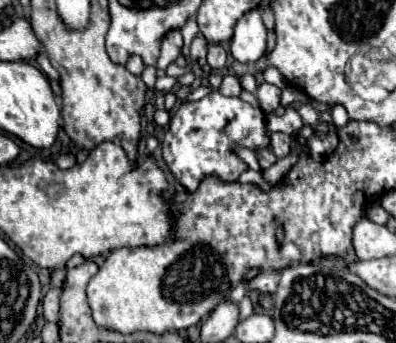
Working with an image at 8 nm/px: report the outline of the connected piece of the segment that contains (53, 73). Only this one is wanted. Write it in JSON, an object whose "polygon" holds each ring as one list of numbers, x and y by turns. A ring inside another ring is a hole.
{"polygon":[[40,53,36,61,38,61,38,65,40,65,40,69,42,69,42,71,44,71,44,73,46,73,46,75,48,75,50,79,56,79,56,81,60,81,60,79,58,79,58,77,60,77,60,75,58,75,58,71,56,71,56,69,52,67,52,63,50,63,50,59,48,59,48,57,44,55,44,53]]}

